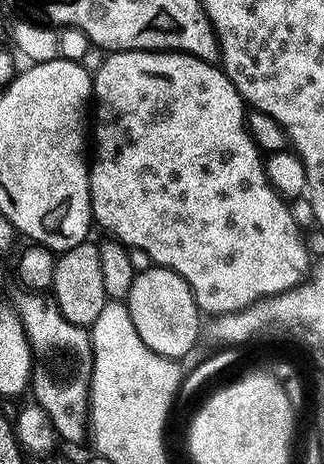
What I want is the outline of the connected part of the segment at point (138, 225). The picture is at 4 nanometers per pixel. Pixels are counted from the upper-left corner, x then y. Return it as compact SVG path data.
M116 51L105 56L106 60L92 75L92 99L98 108L92 115L98 120L92 123L92 162L90 168L90 213L95 224L98 223L127 249L143 251L151 264L170 267L192 289L198 303L199 312L210 317L227 315L232 311L243 311L255 303L295 290L303 282L306 271L307 244L303 234L298 233L298 223L289 211L287 200L281 197L266 178L266 168L258 144L247 127L247 104L232 85L221 66L198 59L194 55L173 51Z

